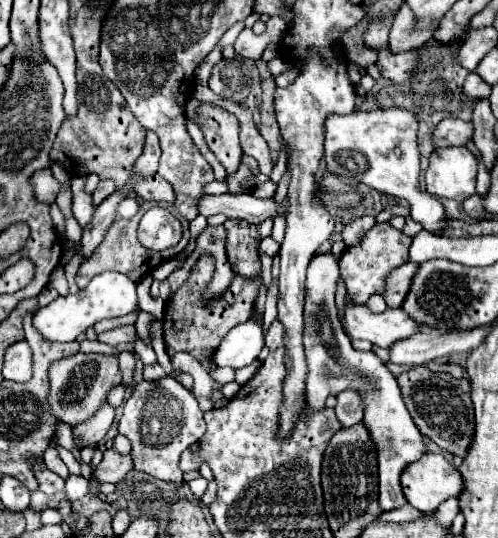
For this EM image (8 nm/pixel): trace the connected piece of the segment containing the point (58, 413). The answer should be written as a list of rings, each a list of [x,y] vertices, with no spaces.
[[[74,354],[54,362],[50,368],[50,404],[54,416],[70,426],[88,420],[106,400],[108,390],[120,382],[122,370],[118,364],[118,354]]]

